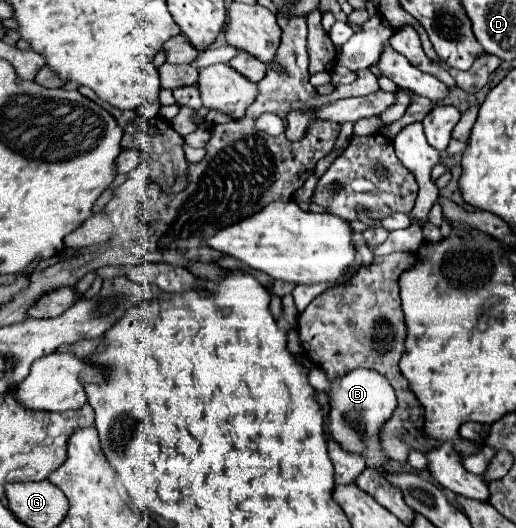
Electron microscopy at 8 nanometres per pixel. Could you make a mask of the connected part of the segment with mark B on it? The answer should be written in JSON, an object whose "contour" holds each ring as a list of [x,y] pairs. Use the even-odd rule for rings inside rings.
{"contour":[[[311,368],[309,384],[315,390],[325,390],[329,394],[329,434],[333,436],[333,440],[341,442],[341,446],[345,446],[355,454],[363,454],[367,458],[367,466],[383,470],[387,458],[379,450],[377,432],[397,406],[395,392],[391,384],[385,380],[385,376],[367,368],[359,368],[355,372],[345,374],[341,380],[329,382],[319,368]]]}

